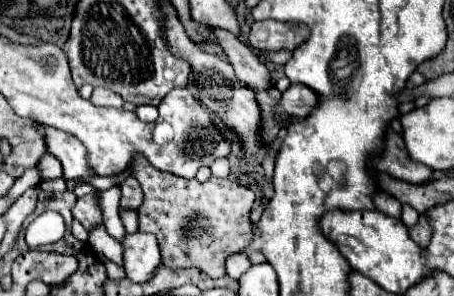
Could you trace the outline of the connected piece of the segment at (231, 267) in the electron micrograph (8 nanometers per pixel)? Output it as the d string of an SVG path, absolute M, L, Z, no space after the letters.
M241 253L231 255L231 257L227 257L227 261L225 261L227 275L233 277L233 279L239 279L239 277L249 269L249 267L251 267L251 263L249 263L247 255L241 255Z

